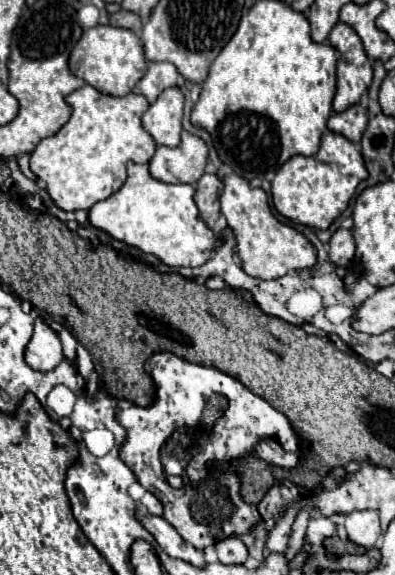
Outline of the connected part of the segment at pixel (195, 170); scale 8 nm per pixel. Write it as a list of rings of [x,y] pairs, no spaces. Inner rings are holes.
[[[183,130],[177,148],[159,146],[149,162],[149,172],[155,180],[165,184],[195,184],[207,162],[207,146],[201,138]]]

